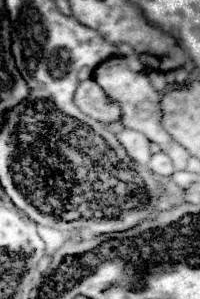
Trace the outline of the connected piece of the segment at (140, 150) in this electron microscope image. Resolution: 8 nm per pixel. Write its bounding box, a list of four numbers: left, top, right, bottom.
[118,129,150,165]

